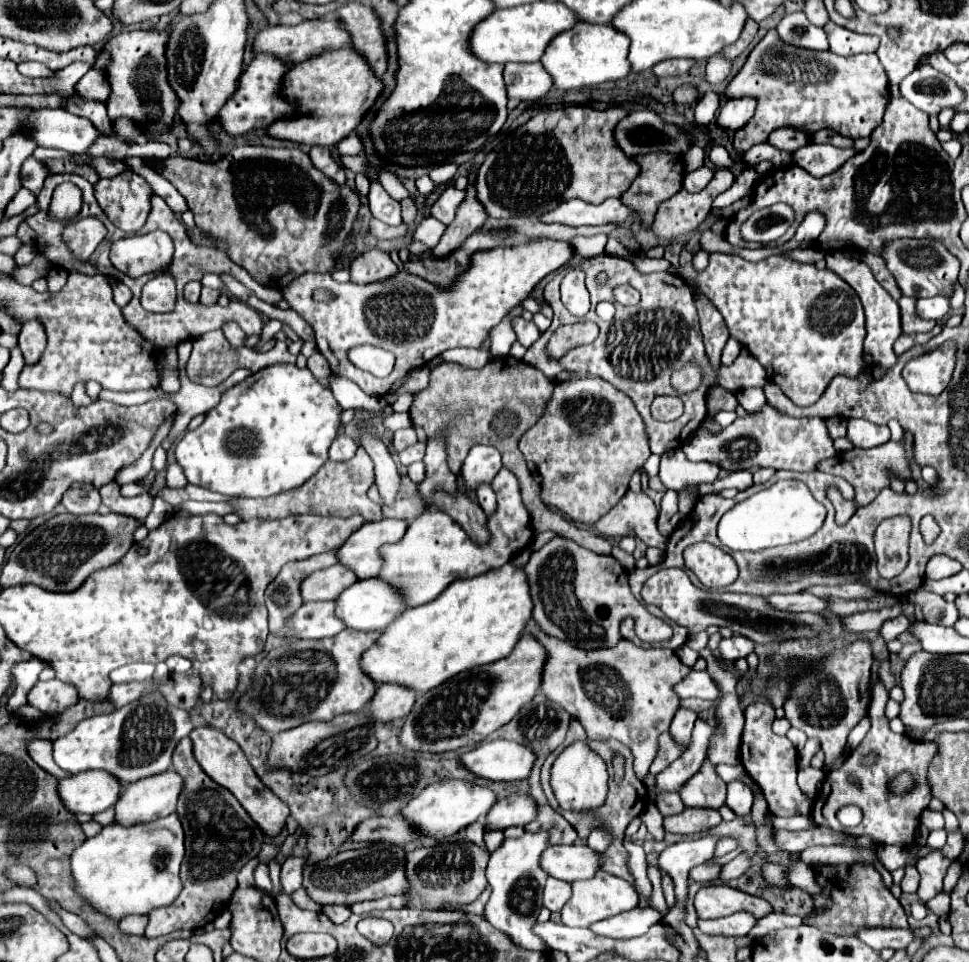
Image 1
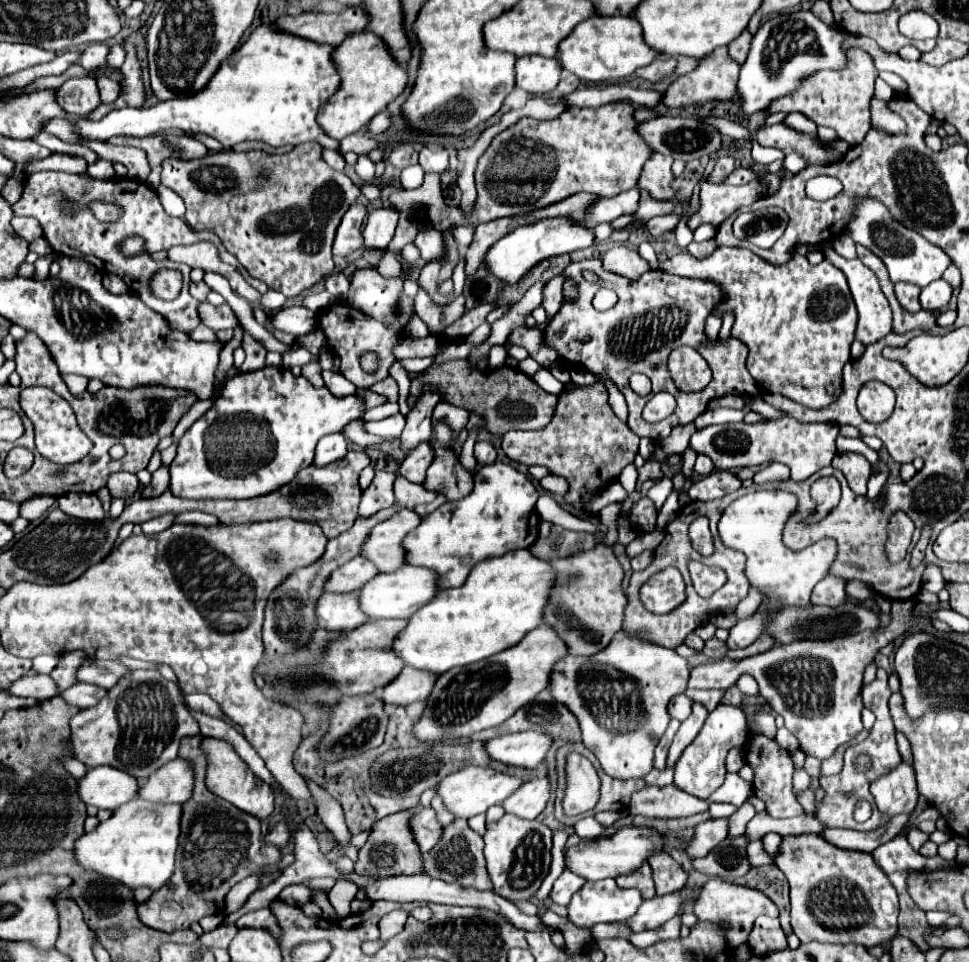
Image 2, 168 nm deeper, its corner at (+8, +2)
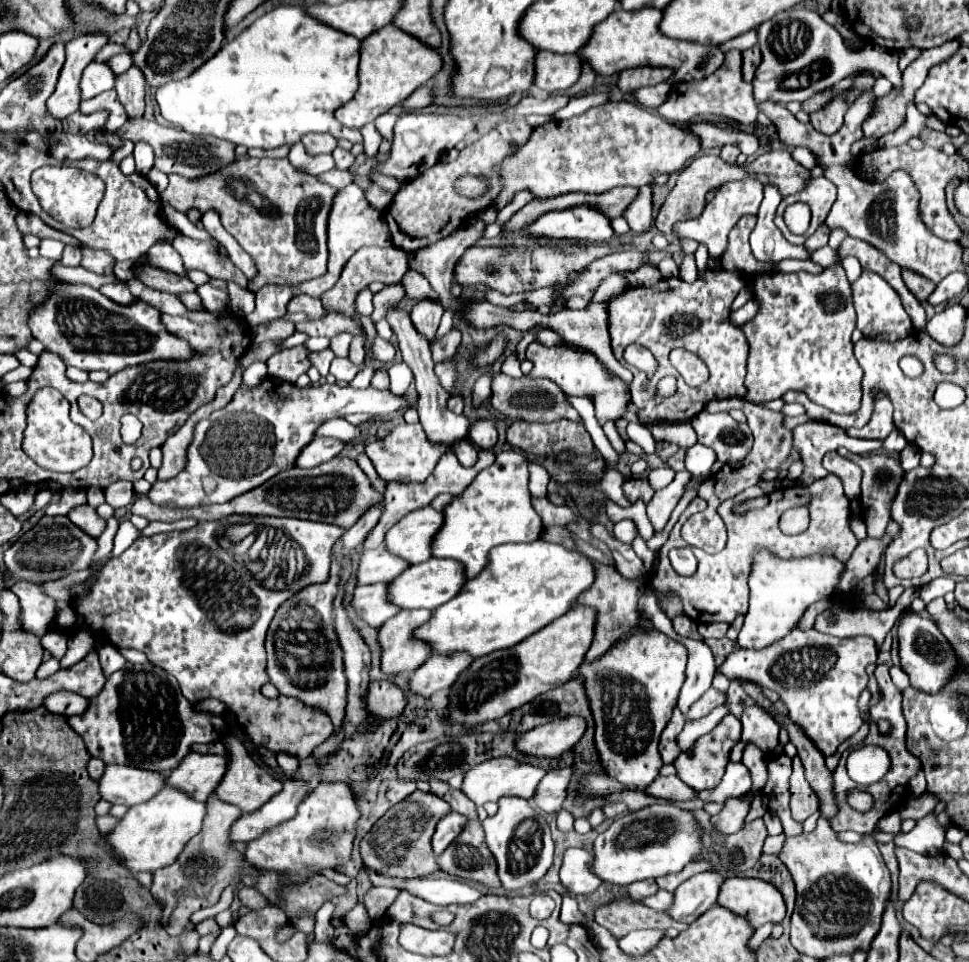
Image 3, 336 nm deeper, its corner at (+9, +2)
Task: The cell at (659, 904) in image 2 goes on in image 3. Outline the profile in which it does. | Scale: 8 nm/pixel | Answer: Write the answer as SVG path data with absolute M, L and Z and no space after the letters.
M707 871L693 875L685 883L681 883L675 891L675 903L669 915L681 923L693 923L699 915L703 915L711 905L715 905L719 887L725 877L719 871Z

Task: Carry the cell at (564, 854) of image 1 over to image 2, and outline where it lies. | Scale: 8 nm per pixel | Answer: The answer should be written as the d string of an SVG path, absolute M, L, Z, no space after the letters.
M622 827L612 837L600 837L592 843L578 843L564 853L564 865L572 873L584 877L586 881L600 881L606 877L618 877L634 871L642 861L646 861L654 851L662 849L660 835L646 827Z

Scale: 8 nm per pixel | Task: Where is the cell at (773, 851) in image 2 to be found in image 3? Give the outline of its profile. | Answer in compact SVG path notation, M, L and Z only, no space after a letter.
M767 811L767 813L763 815L763 821L765 821L765 825L767 825L767 831L769 831L769 835L779 835L779 833L783 833L781 821L779 821L779 817L777 817L775 813Z

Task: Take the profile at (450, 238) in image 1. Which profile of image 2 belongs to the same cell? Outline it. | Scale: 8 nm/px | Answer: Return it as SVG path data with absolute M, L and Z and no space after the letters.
M444 229L442 231L442 237L444 237L444 255L440 259L434 259L434 261L428 261L424 267L422 267L422 273L420 273L420 279L418 279L418 285L424 287L430 295L434 295L436 287L450 279L452 273L454 273L454 267L458 265L458 259L460 259L460 253L458 253L458 243L452 235L452 229Z

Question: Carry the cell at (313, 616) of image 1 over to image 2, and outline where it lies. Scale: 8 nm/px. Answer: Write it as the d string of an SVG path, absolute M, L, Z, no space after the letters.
M324 593L318 599L314 611L316 611L318 627L328 631L350 631L368 621L364 619L358 607L356 593L346 593L346 595Z

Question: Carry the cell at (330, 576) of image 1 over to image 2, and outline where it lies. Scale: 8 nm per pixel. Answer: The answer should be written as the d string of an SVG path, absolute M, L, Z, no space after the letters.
M354 557L336 571L332 571L332 575L324 583L324 591L350 593L362 587L368 579L372 579L372 575L378 575L376 567L372 567L372 563L368 563L364 557Z

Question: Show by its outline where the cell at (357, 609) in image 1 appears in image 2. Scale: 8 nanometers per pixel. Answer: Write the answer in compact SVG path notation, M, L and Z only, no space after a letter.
M404 565L394 573L380 573L364 583L358 591L360 609L368 619L408 619L436 595L436 575L424 567Z

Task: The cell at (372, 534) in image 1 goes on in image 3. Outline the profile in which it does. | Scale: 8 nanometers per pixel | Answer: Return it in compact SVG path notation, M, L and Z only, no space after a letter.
M431 505L413 511L387 533L387 551L403 555L403 559L407 559L409 563L423 563L433 557L431 545L441 527L443 513L435 511Z

